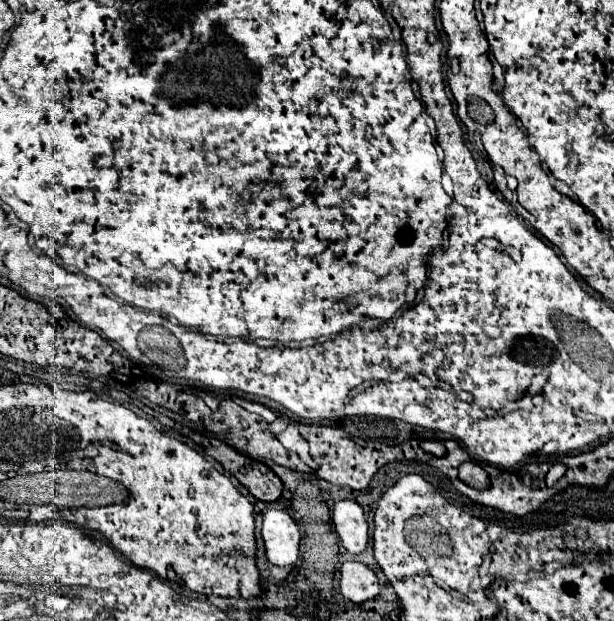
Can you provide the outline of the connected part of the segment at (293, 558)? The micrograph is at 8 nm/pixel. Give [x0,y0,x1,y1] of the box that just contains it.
[263,510,301,566]

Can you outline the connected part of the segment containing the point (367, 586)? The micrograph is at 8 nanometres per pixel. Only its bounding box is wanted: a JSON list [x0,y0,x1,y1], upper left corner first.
[339,562,379,604]

